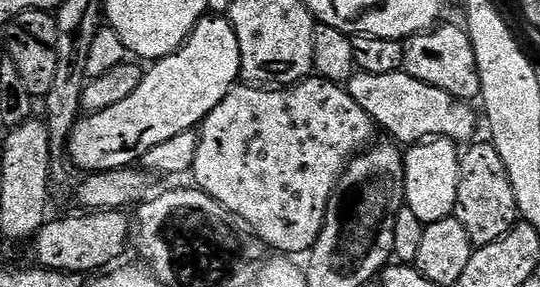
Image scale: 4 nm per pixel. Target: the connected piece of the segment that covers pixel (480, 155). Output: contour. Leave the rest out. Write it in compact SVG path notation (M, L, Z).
M489 141L477 143L470 145L475 147L467 146L460 155L460 189L456 193L453 218L464 225L475 248L480 248L504 238L519 218L516 197L512 197L512 185L508 181L504 161L500 161L500 153L496 153Z

